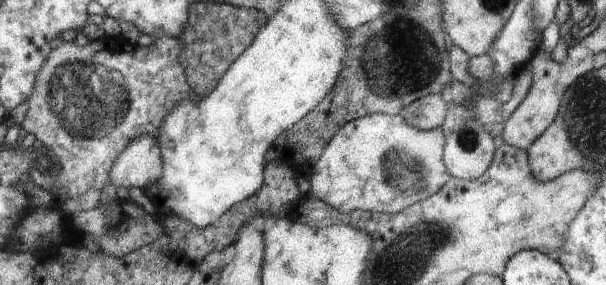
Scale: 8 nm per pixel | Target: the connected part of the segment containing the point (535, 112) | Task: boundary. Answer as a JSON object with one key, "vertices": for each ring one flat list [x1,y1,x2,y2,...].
{"vertices":[[542,48,530,63,532,71,532,86,521,101,520,105,513,111,510,119,504,124,503,136,505,143,527,151,528,147,547,129,547,126,556,118,564,91,558,88,562,64,555,62,551,56]]}

